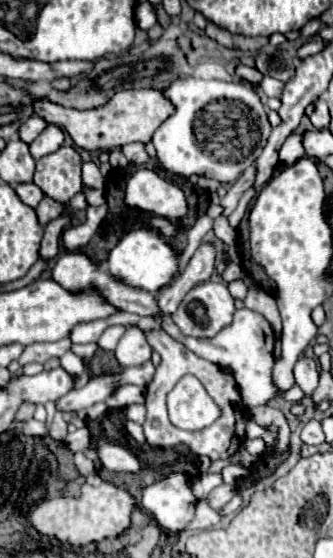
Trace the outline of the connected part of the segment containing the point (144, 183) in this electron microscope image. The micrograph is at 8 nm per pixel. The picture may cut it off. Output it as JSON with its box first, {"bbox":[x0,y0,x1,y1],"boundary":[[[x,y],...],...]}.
{"bbox":[124,168,188,220],"boundary":[[[148,168],[136,170],[130,176],[126,182],[124,202],[130,208],[140,208],[170,220],[180,220],[188,212],[184,192]]]}

